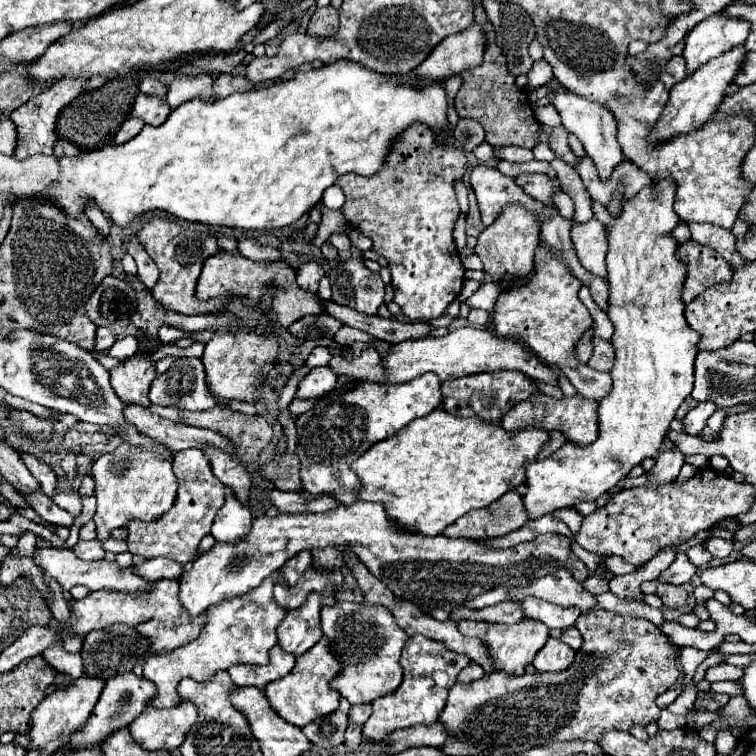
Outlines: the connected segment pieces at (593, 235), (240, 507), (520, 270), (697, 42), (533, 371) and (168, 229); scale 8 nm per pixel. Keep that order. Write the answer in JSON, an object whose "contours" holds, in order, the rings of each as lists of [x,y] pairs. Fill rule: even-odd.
{"contours":[[[[593,217],[585,223],[573,221],[571,241],[581,265],[595,277],[607,277],[605,253],[607,253],[607,233],[605,227]]],[[[225,487],[225,505],[221,507],[221,511],[215,517],[215,523],[211,527],[211,535],[215,537],[215,541],[225,541],[225,543],[237,543],[243,535],[249,533],[251,527],[251,511],[249,511],[249,503],[241,503],[241,499],[237,499],[237,495],[233,495],[229,491],[229,487]]],[[[509,205],[505,207],[503,215],[495,219],[493,225],[489,225],[481,235],[475,245],[475,253],[483,261],[483,271],[491,275],[493,279],[503,279],[505,275],[511,277],[525,277],[527,273],[533,271],[533,255],[539,243],[539,227],[541,223],[533,215],[533,211],[521,207],[521,205]]],[[[715,13],[695,25],[685,37],[683,59],[687,61],[689,75],[697,71],[709,59],[715,59],[747,39],[749,23],[743,19],[729,19],[723,13]]],[[[461,327],[447,333],[445,337],[425,337],[425,339],[391,345],[391,349],[381,357],[381,365],[385,369],[383,383],[389,385],[407,383],[413,377],[419,377],[423,373],[435,373],[441,381],[447,381],[447,379],[457,379],[463,375],[495,371],[495,369],[517,369],[547,385],[553,387],[559,385],[557,373],[545,363],[541,363],[525,345],[509,339],[499,339],[495,337],[495,333],[485,329],[475,329],[475,327]]],[[[151,217],[149,223],[143,225],[139,231],[139,241],[145,247],[145,251],[151,255],[151,259],[159,267],[159,283],[151,289],[151,295],[167,309],[183,315],[199,315],[199,313],[221,313],[227,307],[225,299],[209,299],[209,301],[197,301],[195,297],[195,285],[201,273],[201,267],[207,257],[217,255],[219,247],[213,235],[199,233],[185,229],[183,225],[169,221],[169,219],[159,219]]]]}

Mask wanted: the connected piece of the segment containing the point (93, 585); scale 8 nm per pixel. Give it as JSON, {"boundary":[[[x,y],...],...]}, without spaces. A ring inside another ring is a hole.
{"boundary":[[[35,549],[33,553],[33,561],[37,567],[41,567],[47,575],[51,575],[53,579],[57,579],[61,583],[61,587],[67,591],[73,585],[85,585],[89,591],[97,591],[97,589],[107,589],[107,591],[129,591],[129,593],[137,593],[137,591],[147,591],[153,583],[143,581],[141,577],[133,575],[131,567],[125,571],[119,571],[117,563],[109,563],[105,559],[101,561],[81,561],[77,559],[77,555],[73,555],[73,551],[67,549]]]}

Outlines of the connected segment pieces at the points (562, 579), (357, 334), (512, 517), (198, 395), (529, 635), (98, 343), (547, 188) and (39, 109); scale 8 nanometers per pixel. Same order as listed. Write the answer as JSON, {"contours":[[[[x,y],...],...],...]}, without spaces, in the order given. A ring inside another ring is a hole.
{"contours":[[[[559,569],[551,575],[545,575],[537,581],[527,583],[525,587],[517,587],[509,591],[509,597],[517,601],[523,601],[529,595],[539,595],[539,599],[545,599],[563,607],[579,607],[581,611],[597,607],[595,597],[589,591],[585,591],[583,585],[575,581],[567,569]]],[[[341,327],[341,329],[337,331],[337,335],[333,337],[333,341],[335,341],[335,343],[339,343],[341,347],[347,347],[347,345],[351,345],[351,343],[355,343],[355,341],[375,341],[375,339],[373,339],[371,335],[367,335],[367,333],[359,331],[359,329]]],[[[517,491],[505,493],[497,503],[491,503],[485,511],[469,511],[457,519],[457,523],[445,527],[445,537],[461,537],[461,539],[487,539],[511,533],[519,529],[527,521],[527,513],[523,509],[521,495]]],[[[177,359],[169,371],[155,377],[149,399],[153,405],[175,405],[187,411],[205,411],[217,405],[207,389],[201,359]]],[[[523,619],[517,625],[499,625],[499,623],[485,623],[485,621],[459,621],[459,631],[467,637],[477,637],[489,647],[489,659],[497,673],[505,675],[523,675],[525,667],[533,661],[537,651],[547,643],[549,629],[543,627],[541,621]]],[[[99,327],[97,329],[97,339],[95,339],[95,351],[107,351],[113,343],[115,343],[115,333],[113,331],[109,331],[107,327]]],[[[545,173],[519,175],[515,181],[523,187],[523,191],[525,191],[527,195],[531,195],[531,197],[535,197],[535,199],[539,199],[539,201],[551,201],[553,193],[563,191],[561,181],[559,181],[559,179],[551,179],[551,177],[545,175]]],[[[61,79],[55,81],[51,87],[47,87],[45,91],[41,91],[39,95],[35,95],[33,99],[29,99],[25,105],[21,105],[19,109],[15,109],[9,117],[17,127],[17,149],[15,155],[19,159],[27,159],[27,155],[35,155],[35,153],[45,153],[45,155],[53,155],[53,143],[57,141],[57,133],[55,133],[55,121],[59,111],[69,105],[79,93],[81,87],[85,85],[85,79]]]]}

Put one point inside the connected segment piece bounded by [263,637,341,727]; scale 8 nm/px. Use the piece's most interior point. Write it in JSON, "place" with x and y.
{"place":[303,695]}

